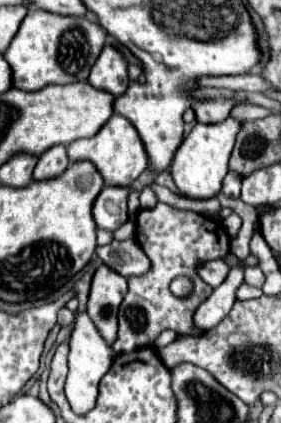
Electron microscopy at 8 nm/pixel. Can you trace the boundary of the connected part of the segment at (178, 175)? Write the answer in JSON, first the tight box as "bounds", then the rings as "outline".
{"bounds":[170,118,240,200],"outline":[[[226,118],[226,122],[222,124],[212,124],[212,126],[196,124],[192,128],[192,132],[184,138],[182,146],[176,150],[176,156],[170,166],[174,184],[182,196],[206,200],[206,198],[214,198],[220,192],[222,180],[228,172],[228,158],[238,130],[240,130],[240,122],[232,118]]]}

